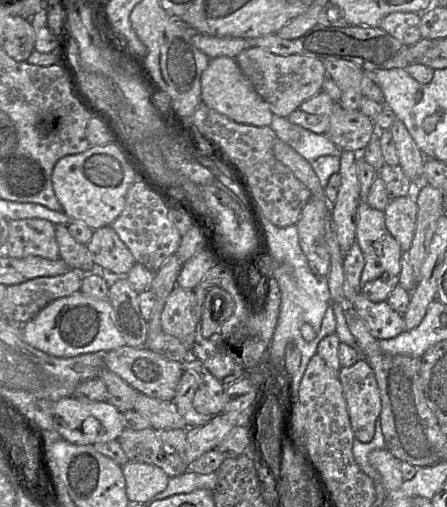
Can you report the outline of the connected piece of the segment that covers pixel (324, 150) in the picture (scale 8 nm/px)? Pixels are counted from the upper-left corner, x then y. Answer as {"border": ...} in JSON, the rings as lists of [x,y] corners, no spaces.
{"border":[[[273,114],[270,128],[281,141],[294,148],[302,157],[313,161],[321,156],[340,157],[342,149],[328,139],[324,134],[316,134],[302,126],[292,124],[287,117]]]}

